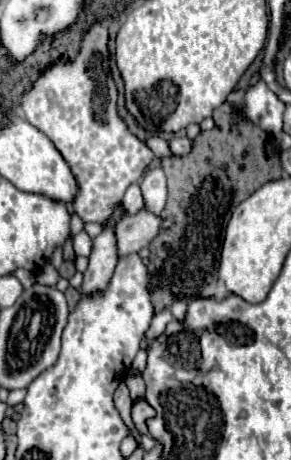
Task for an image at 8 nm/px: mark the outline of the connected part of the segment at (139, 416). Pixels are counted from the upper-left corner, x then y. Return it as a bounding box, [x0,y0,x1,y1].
[130,399,156,435]

